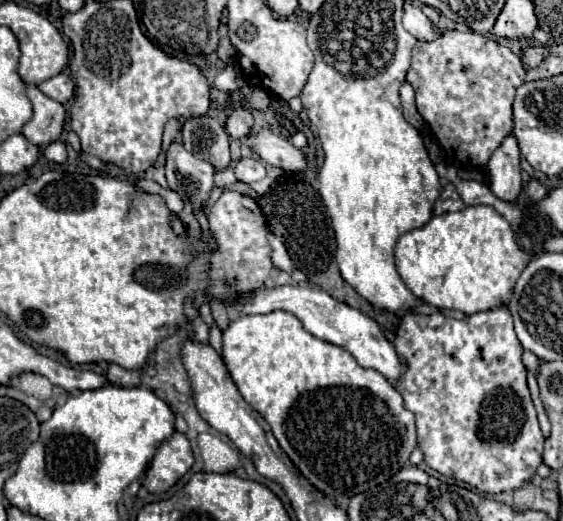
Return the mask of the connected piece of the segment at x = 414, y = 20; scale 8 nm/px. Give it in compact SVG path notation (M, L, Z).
M406 2L406 6L404 6L402 24L420 42L432 42L432 40L436 40L436 38L442 36L440 28L432 20L428 20L424 16L424 12L418 6L414 6L412 2Z

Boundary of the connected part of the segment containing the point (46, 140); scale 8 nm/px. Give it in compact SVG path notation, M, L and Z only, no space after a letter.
M34 84L26 86L26 96L32 102L34 114L32 114L32 120L24 124L22 136L36 146L48 146L50 142L60 138L60 132L64 128L66 110L60 102L44 96Z

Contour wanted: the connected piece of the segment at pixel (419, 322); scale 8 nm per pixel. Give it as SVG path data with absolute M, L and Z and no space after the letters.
M506 306L476 312L462 320L450 318L444 312L434 312L430 316L408 312L402 316L400 328L396 330L394 348L406 364L406 370L394 388L402 394L404 406L416 414L418 448L424 452L424 462L432 470L462 480L486 494L516 490L536 474L536 468L542 464L544 436L526 382L528 370L522 362L524 348Z

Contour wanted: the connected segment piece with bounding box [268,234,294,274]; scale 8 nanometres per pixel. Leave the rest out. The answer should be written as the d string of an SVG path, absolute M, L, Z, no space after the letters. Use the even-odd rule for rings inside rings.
M270 234L270 238L268 238L268 242L270 242L270 248L272 248L272 264L274 264L276 268L292 274L294 266L292 266L292 260L290 260L284 244L282 244L276 236L272 236L272 234Z

